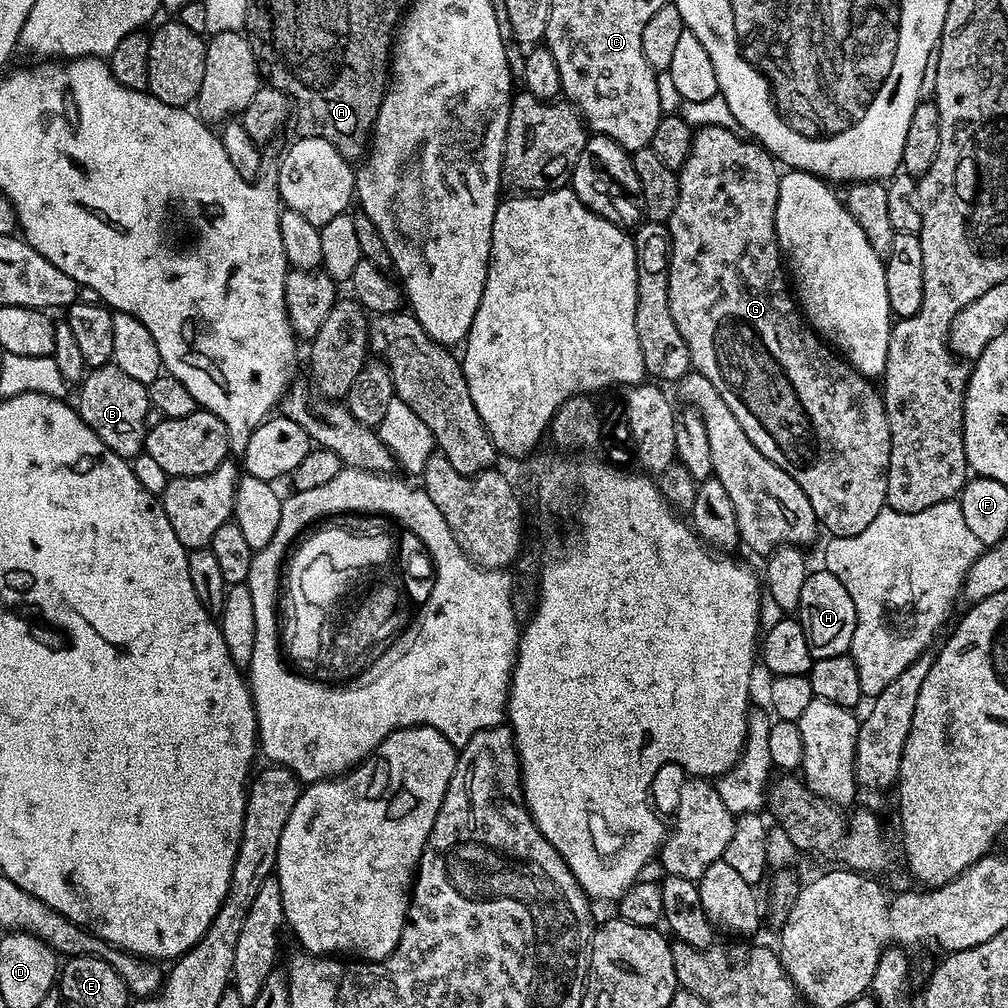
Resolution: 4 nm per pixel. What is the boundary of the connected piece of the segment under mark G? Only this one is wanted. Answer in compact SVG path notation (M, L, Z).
M706 125L695 129L689 156L679 169L680 185L678 186L678 206L674 206L674 214L667 220L670 255L668 258L668 289L670 290L670 314L674 314L674 326L678 326L678 334L688 347L692 359L692 368L710 378L712 385L722 394L726 406L730 406L730 414L738 418L738 426L750 438L750 442L770 462L774 462L798 486L802 486L802 494L810 498L810 506L814 506L819 527L832 536L853 536L862 534L874 518L886 507L888 495L888 463L890 462L890 426L884 409L884 397L869 377L856 371L843 356L837 354L825 341L821 340L808 327L795 299L790 291L790 280L782 267L782 253L776 241L774 212L778 206L778 186L780 185L781 169L765 148L751 139L745 138L739 131L723 128L718 125Z

